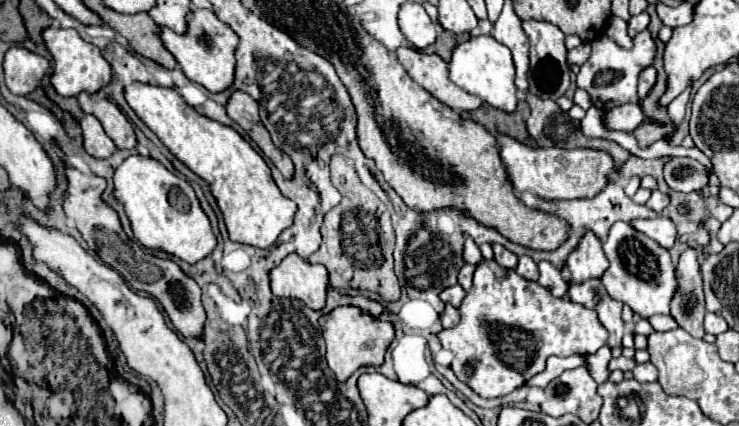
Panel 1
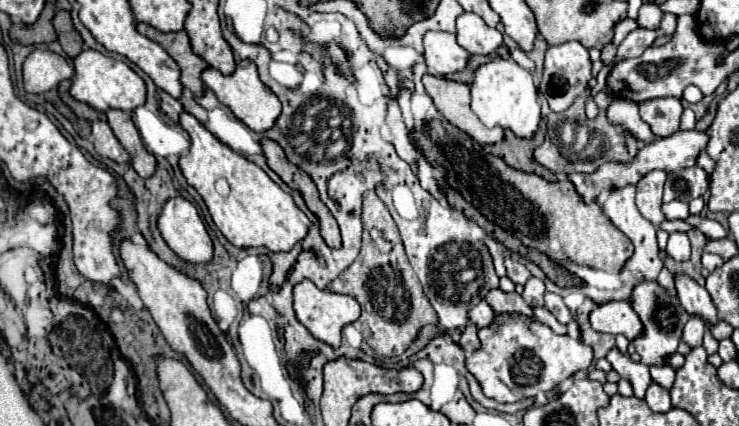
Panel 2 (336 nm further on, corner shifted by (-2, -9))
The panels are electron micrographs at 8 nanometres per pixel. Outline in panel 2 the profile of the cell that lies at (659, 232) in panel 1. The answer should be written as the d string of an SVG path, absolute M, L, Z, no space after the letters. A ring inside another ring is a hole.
M677 275L675 277L675 287L677 287L677 293L679 293L681 305L689 315L699 315L703 321L707 321L711 325L719 323L717 309L713 307L711 295L707 293L705 287L697 285L687 275Z

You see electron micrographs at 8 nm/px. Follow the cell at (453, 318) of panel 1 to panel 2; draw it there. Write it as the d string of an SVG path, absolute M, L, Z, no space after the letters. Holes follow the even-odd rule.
M469 323L467 329L461 333L459 345L463 347L465 353L473 353L473 351L477 351L477 347L481 347L481 341L477 339L477 331L479 331L479 327L475 323Z

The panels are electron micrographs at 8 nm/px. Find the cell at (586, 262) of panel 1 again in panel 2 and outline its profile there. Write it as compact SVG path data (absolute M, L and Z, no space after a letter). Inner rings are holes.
M611 301L591 311L591 327L599 333L625 335L629 341L641 337L641 319L625 301Z

